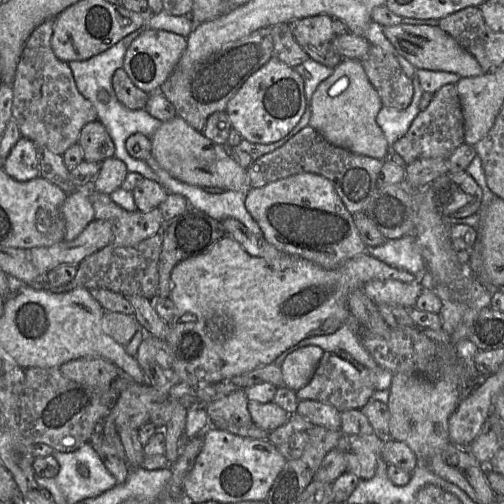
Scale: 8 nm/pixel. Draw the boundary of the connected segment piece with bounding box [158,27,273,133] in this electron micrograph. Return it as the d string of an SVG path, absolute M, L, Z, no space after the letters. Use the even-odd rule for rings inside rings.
M270 27L228 43L219 51L195 63L187 70L174 71L160 86L159 92L174 106L177 116L193 129L203 133L208 117L226 110L228 101L244 82L273 56Z

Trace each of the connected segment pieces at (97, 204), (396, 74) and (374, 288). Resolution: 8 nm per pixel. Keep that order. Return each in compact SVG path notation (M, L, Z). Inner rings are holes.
M90 190L90 201L94 208L94 219L107 220L113 225L113 242L131 247L159 233L166 224L160 208L149 212L127 211L116 204L110 194Z
M371 45L361 64L384 107L404 110L410 105L414 93L413 81L393 55Z
M370 280L363 286L365 294L376 304L396 304L412 308L426 287L419 280L405 283L398 280Z

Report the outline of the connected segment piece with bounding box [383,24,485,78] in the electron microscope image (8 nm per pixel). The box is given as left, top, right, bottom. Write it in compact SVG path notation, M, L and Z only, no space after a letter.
M398 24L383 27L383 31L398 52L416 69L451 72L461 78L485 73L475 57L438 26Z

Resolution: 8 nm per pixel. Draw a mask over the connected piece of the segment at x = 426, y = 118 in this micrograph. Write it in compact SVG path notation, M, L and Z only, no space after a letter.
M447 84L433 94L428 107L418 113L407 133L393 145L406 165L424 158L448 160L464 144L464 118L456 84Z

